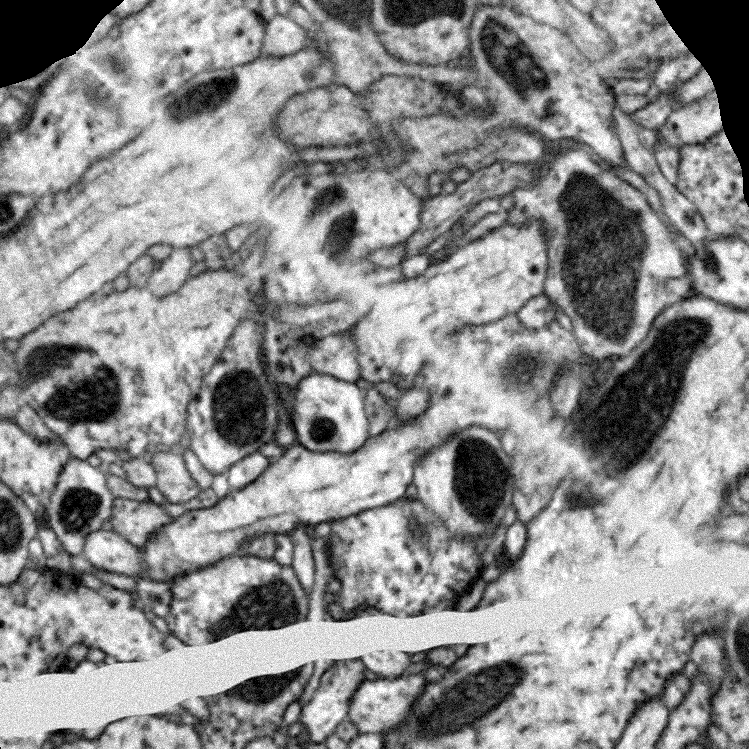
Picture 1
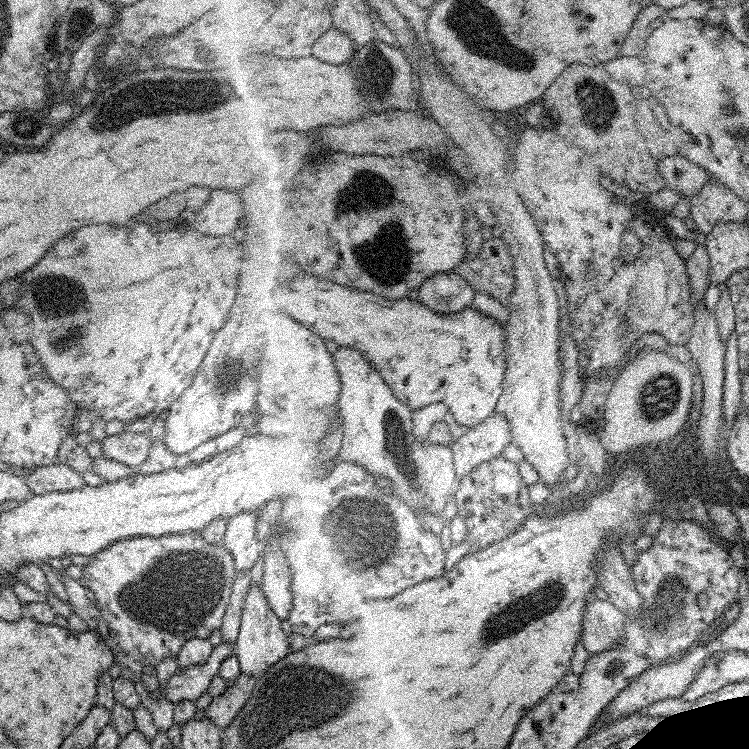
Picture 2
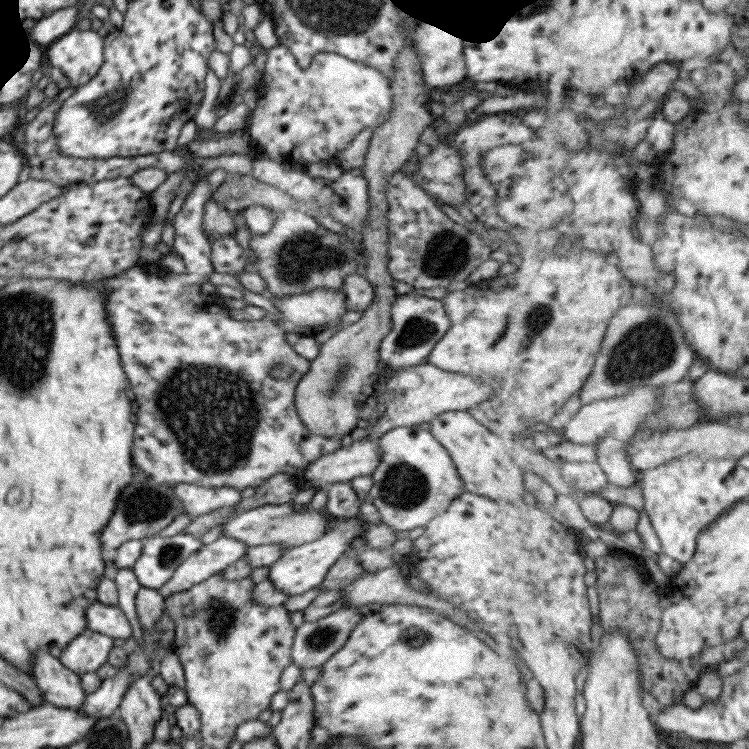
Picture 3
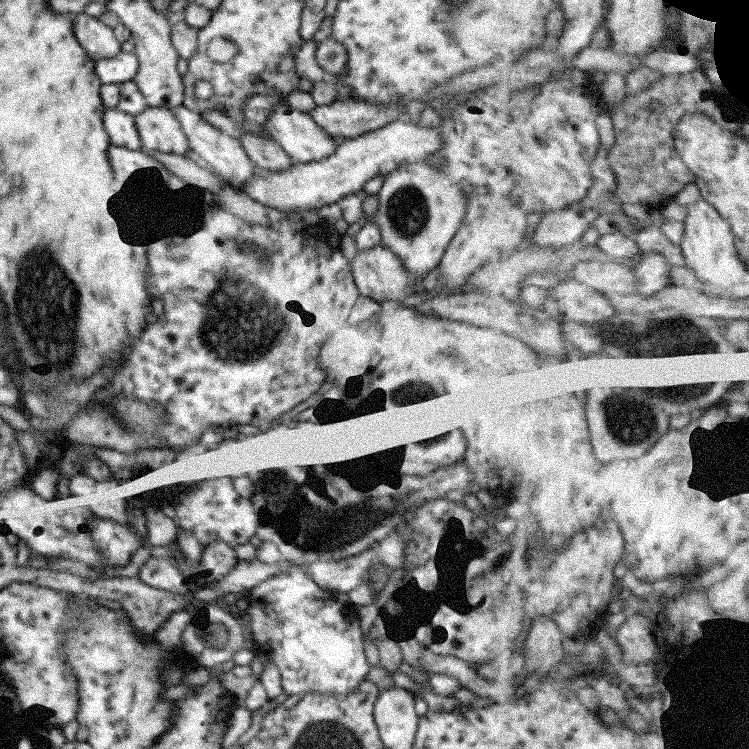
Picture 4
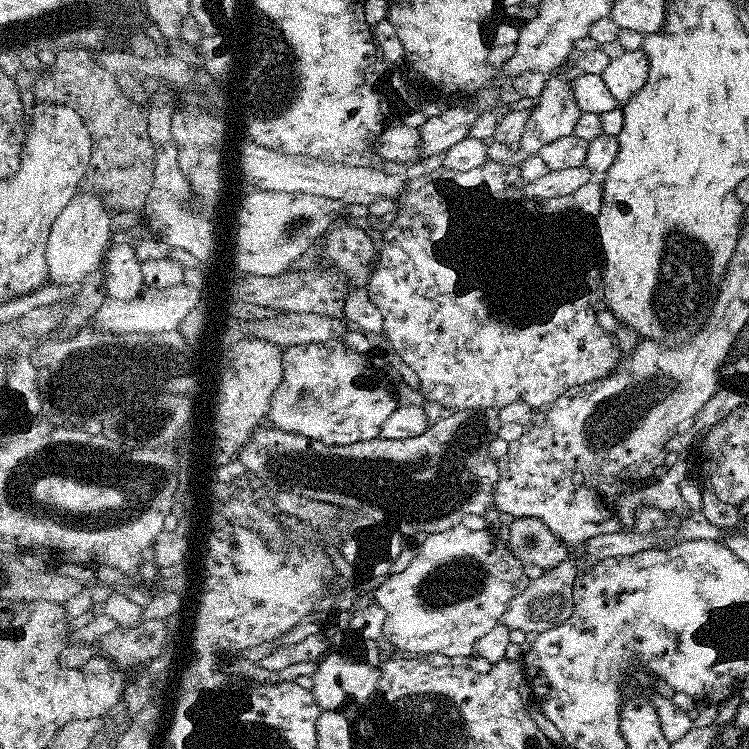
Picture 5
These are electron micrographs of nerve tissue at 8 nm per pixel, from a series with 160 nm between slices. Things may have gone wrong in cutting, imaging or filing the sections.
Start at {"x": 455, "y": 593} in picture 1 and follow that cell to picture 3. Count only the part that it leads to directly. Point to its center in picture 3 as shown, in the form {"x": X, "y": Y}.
{"x": 215, "y": 384}

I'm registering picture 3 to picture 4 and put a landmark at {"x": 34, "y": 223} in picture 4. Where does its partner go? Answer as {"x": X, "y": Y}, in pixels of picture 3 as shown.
{"x": 26, "y": 454}

